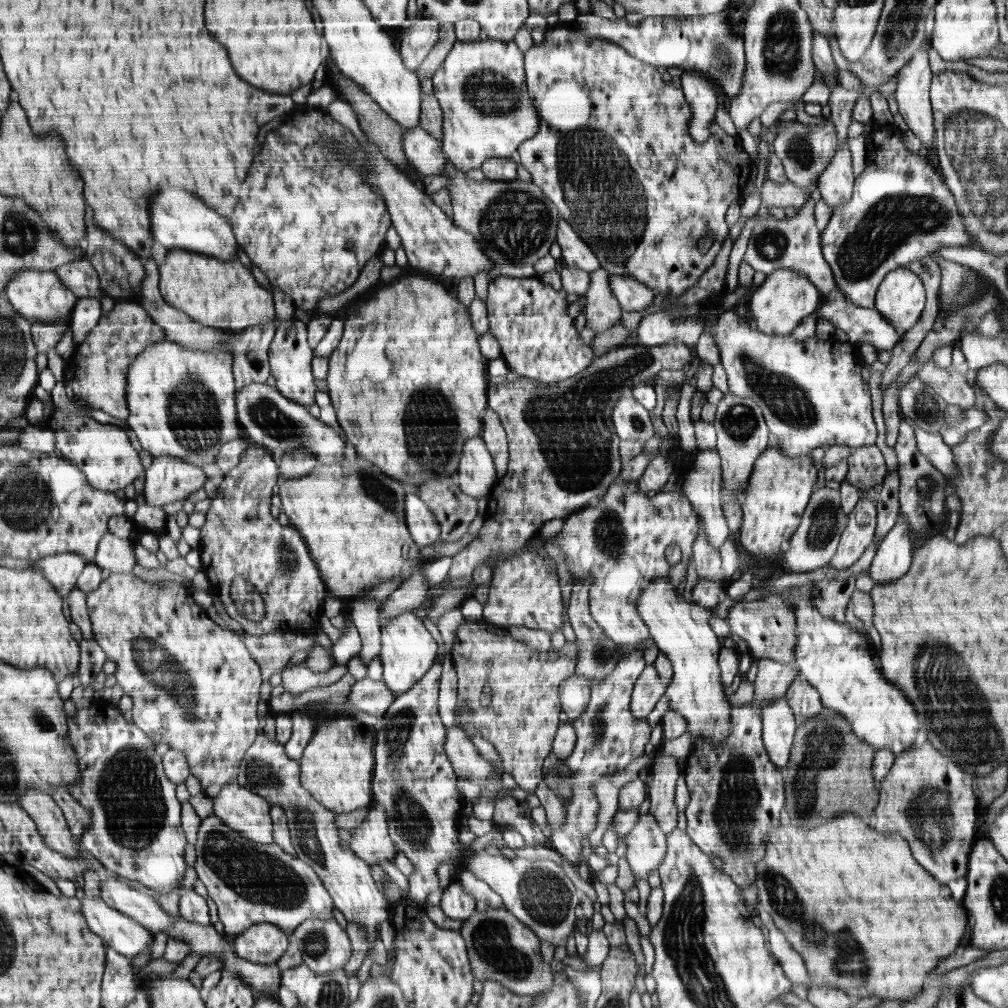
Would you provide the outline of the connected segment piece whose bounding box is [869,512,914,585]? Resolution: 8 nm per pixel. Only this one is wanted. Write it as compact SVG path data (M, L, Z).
M900 512L896 524L880 542L870 565L874 585L886 585L903 578L912 564L913 548L910 526Z

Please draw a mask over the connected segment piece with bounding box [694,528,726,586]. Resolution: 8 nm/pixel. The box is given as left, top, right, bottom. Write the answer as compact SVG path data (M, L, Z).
M700 528L700 534L696 536L694 550L694 564L696 564L698 578L718 583L720 586L725 586L726 583L720 572L720 553L716 552L716 550L708 544L708 538L706 538L706 534L702 532L702 528Z

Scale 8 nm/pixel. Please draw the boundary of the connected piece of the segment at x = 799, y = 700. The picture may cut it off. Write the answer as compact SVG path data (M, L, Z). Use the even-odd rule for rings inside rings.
M796 676L785 696L797 728L817 716L824 708L819 692L801 676Z

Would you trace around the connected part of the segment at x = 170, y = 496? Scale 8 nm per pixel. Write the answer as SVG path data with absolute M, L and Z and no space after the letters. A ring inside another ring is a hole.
M162 454L152 458L151 466L146 469L143 496L148 506L162 509L166 504L186 500L192 492L204 488L206 480L208 476L202 467Z

